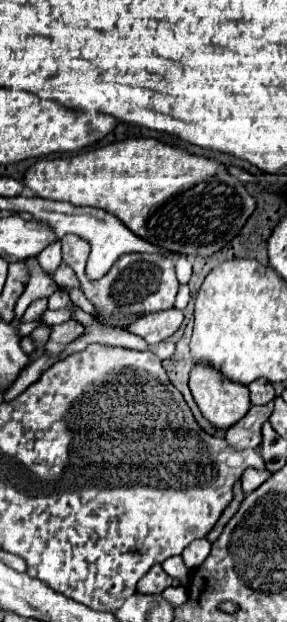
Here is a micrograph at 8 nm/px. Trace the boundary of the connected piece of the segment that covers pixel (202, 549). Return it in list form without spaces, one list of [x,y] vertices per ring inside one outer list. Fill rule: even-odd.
[[[200,538],[200,540],[192,542],[192,544],[182,552],[184,564],[190,566],[192,570],[196,570],[196,568],[206,560],[206,556],[208,556],[208,552],[210,552],[210,546],[212,546],[212,544],[210,544],[206,538]]]

